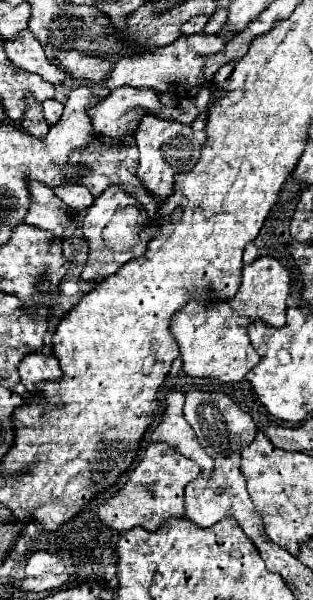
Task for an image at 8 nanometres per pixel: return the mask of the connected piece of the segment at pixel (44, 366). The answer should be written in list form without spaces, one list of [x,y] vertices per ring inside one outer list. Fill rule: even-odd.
[[[29,354],[19,364],[21,382],[27,392],[37,396],[37,386],[41,382],[57,382],[63,376],[63,370],[59,368],[59,360],[55,356],[45,354]]]

